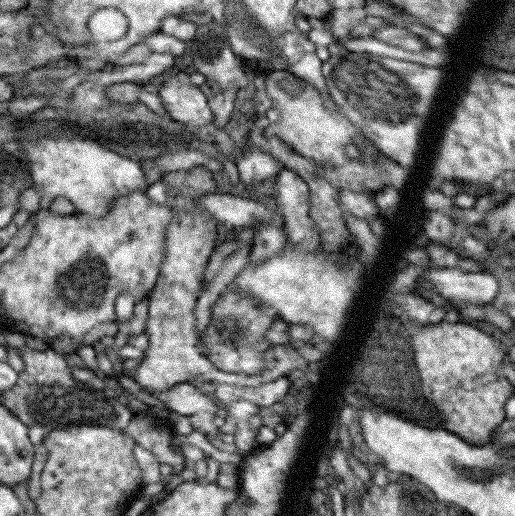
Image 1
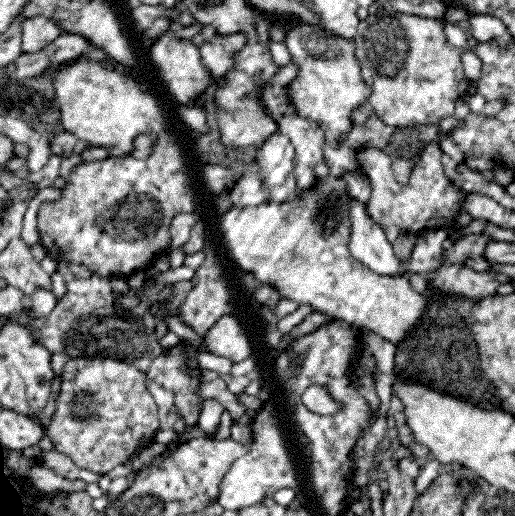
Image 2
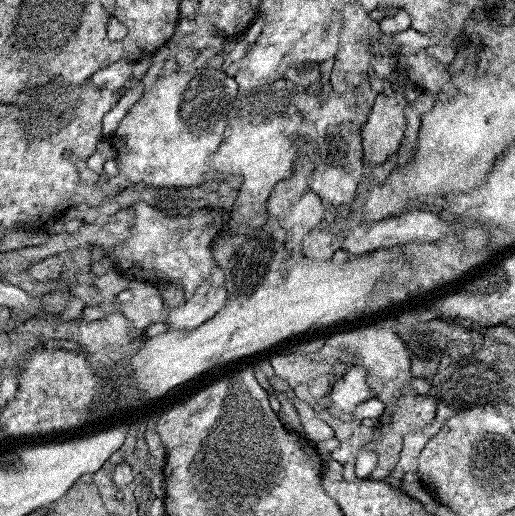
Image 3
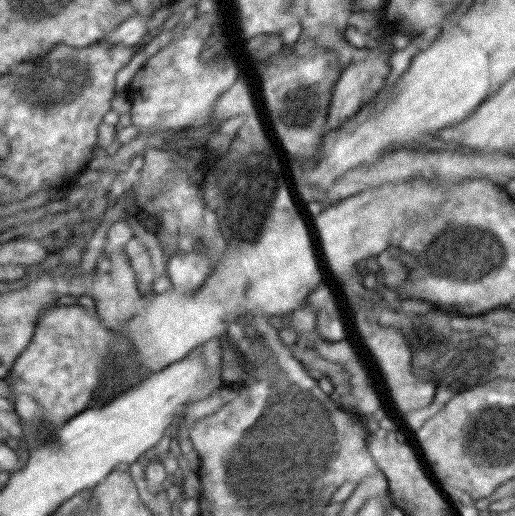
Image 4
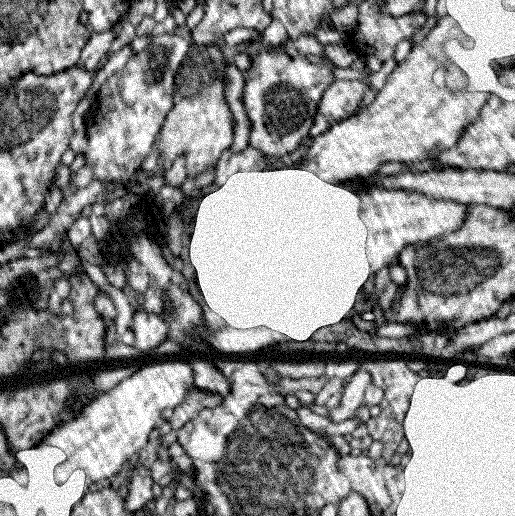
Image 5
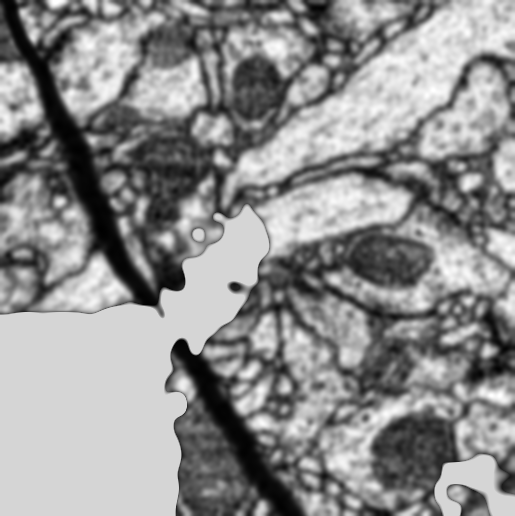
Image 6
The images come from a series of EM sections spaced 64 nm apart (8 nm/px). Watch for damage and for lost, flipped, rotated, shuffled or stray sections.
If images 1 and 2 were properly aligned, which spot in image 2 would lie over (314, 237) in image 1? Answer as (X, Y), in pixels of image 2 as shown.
(289, 195)

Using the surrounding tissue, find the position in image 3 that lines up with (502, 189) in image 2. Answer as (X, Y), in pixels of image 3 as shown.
(55, 239)

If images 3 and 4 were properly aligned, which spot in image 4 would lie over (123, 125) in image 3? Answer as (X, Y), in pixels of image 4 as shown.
(138, 79)

